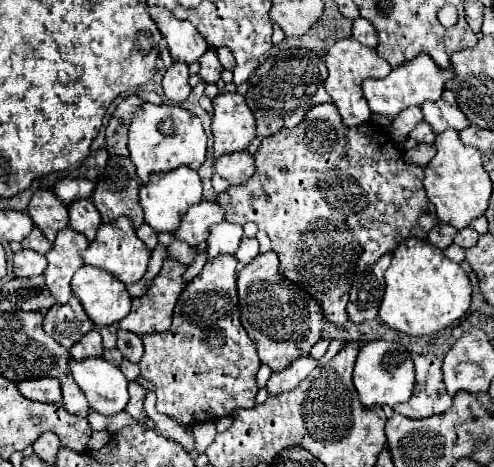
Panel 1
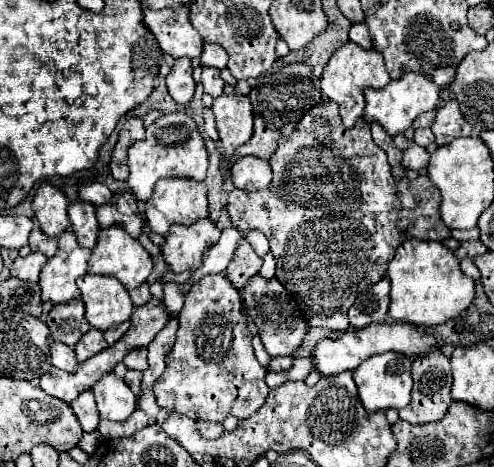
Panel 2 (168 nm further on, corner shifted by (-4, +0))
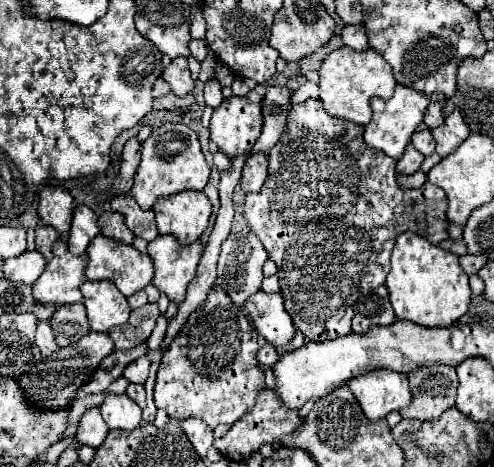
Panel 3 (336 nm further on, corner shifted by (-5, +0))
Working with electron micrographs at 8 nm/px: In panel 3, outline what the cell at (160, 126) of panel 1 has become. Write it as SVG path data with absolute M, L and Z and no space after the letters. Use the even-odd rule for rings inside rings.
M163 123L151 131L143 143L143 153L139 167L133 177L131 197L141 205L141 209L151 209L159 197L167 197L185 189L201 191L209 179L209 165L201 153L197 133L183 123Z

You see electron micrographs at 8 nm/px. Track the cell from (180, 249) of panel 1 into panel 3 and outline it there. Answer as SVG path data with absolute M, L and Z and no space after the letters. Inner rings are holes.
M147 303L139 309L133 309L129 321L125 325L113 327L109 331L109 337L115 341L117 349L131 349L149 339L153 327L155 327L157 315L159 315L157 303Z

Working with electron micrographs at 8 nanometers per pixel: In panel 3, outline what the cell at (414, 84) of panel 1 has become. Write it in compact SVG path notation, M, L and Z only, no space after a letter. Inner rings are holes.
M397 85L393 97L389 97L389 99L379 99L379 97L371 99L373 117L365 125L365 133L363 133L365 143L373 149L379 149L379 151L387 153L393 159L399 159L403 155L413 131L423 121L423 111L427 109L429 103L431 103L431 97L419 95L415 89L403 87L403 85Z

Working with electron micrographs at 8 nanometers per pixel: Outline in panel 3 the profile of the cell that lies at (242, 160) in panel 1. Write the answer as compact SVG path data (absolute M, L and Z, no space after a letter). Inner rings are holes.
M253 153L249 155L243 177L241 177L241 189L245 193L257 193L267 179L267 155L265 153Z

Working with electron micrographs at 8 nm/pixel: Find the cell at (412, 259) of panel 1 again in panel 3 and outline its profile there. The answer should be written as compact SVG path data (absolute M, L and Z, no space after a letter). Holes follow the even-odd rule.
M413 231L401 233L395 241L387 289L397 319L413 321L423 327L447 327L463 317L471 305L469 277L461 271L457 255L429 243Z

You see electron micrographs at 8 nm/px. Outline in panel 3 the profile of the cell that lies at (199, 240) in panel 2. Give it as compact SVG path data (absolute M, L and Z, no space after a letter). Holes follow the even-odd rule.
M159 235L147 249L155 263L153 285L179 305L185 299L187 285L195 277L203 251L205 247L201 241L183 247L177 239L171 239L171 235Z

